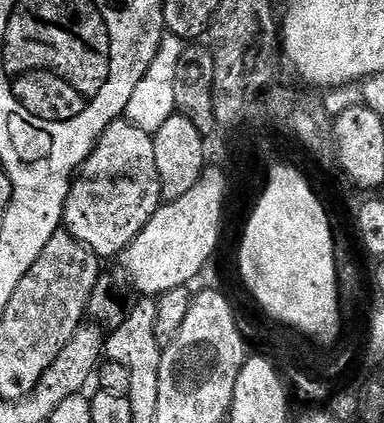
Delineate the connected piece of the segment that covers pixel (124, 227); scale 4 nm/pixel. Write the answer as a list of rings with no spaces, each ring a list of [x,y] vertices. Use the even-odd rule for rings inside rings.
[[[113,121],[74,178],[62,223],[65,232],[88,246],[99,259],[121,255],[163,204],[153,145],[153,136],[131,121]]]

